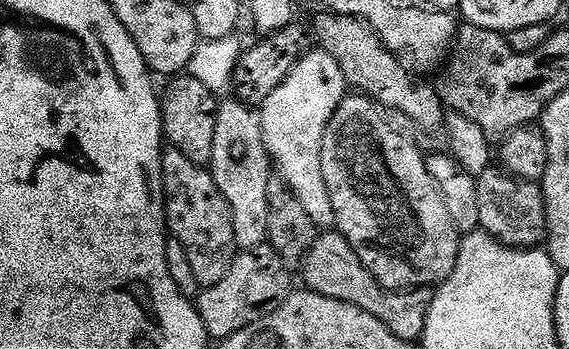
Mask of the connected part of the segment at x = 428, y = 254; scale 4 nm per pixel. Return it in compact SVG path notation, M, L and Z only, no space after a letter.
M344 97L323 140L323 185L333 203L338 232L386 289L438 287L453 275L461 232L451 218L448 198L426 169L424 150L390 123L370 97Z

